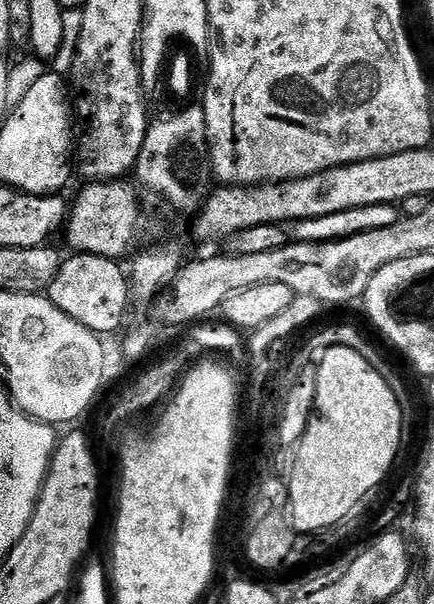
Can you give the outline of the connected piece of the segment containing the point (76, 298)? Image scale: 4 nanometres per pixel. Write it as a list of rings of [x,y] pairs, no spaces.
[[[93,254],[87,255],[86,259],[76,260],[61,268],[56,278],[51,279],[48,286],[48,296],[58,308],[64,311],[68,316],[82,323],[83,326],[90,329],[99,336],[112,334],[125,325],[130,307],[129,307],[129,286],[128,277],[119,261],[112,258],[96,257]]]

